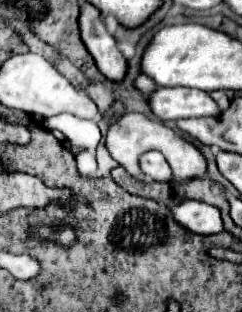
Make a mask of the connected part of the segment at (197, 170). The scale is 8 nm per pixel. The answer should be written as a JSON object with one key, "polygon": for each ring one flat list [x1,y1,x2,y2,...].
{"polygon":[[124,113,122,117,116,117,110,123,110,129,106,133,106,149,112,155,112,159,124,167,128,171,128,175,132,175,134,179,140,181,148,181,148,177,140,171,140,155,144,155,144,151,160,151,166,161,170,163,172,171,174,171,174,183,184,183,184,181,192,181,198,177,206,177,206,157,200,153,200,149,196,149,190,141,186,141,184,137,180,137,174,129,166,127,162,121,154,121,148,119,142,113]]}

